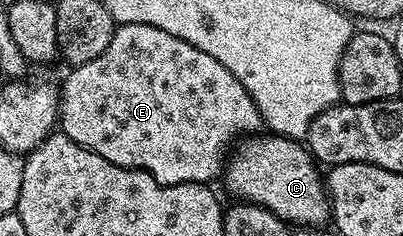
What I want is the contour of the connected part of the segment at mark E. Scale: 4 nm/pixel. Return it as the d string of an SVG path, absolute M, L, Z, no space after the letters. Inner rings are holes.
M143 23L118 25L104 53L88 61L87 64L75 66L70 72L72 72L71 75L60 83L58 118L61 134L67 135L73 143L78 143L81 147L88 148L89 151L100 153L100 157L104 157L104 161L112 161L112 165L147 171L149 175L156 177L156 181L160 181L166 187L181 183L213 184L213 179L223 174L228 152L235 140L249 136L263 126L260 113L256 109L256 101L248 97L248 89L244 89L244 85L240 85L240 81L236 81L236 77L232 77L232 73L228 73L228 69L224 69L224 65L220 65L216 57L208 57L208 53L200 53L196 45L188 45L188 41L180 41L180 37L172 37L172 33L164 33L164 29L156 29L152 25Z

